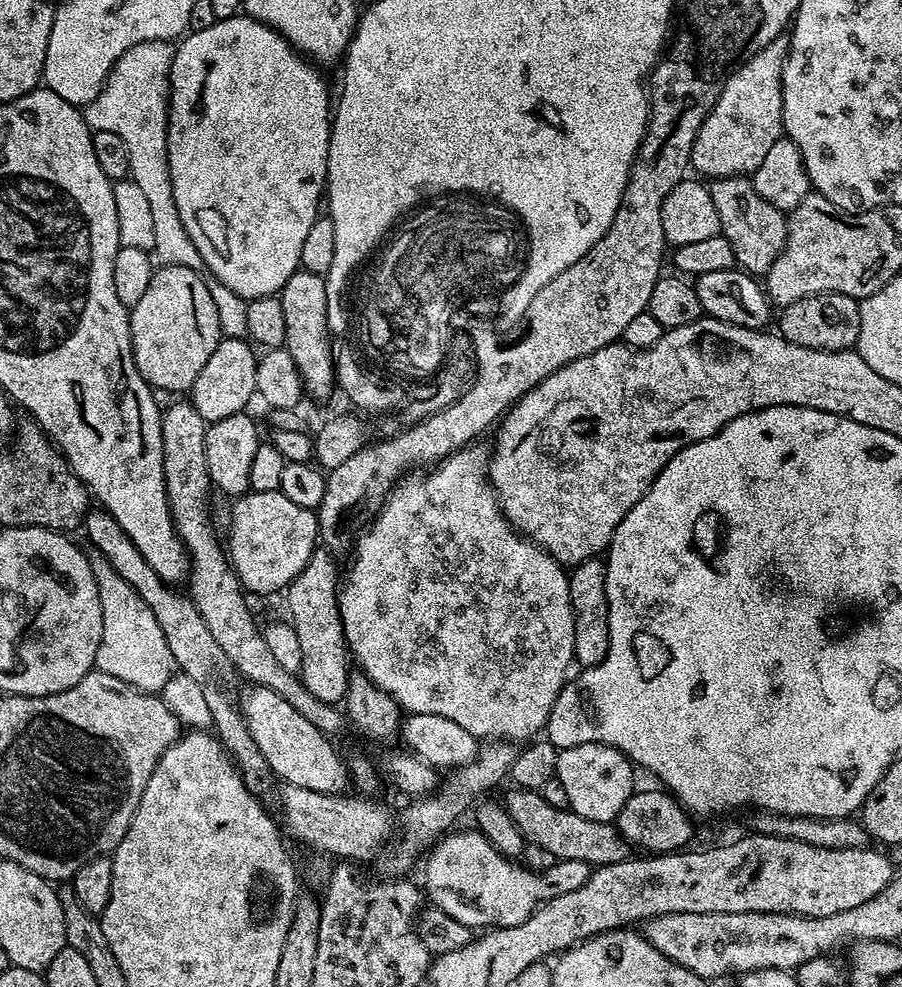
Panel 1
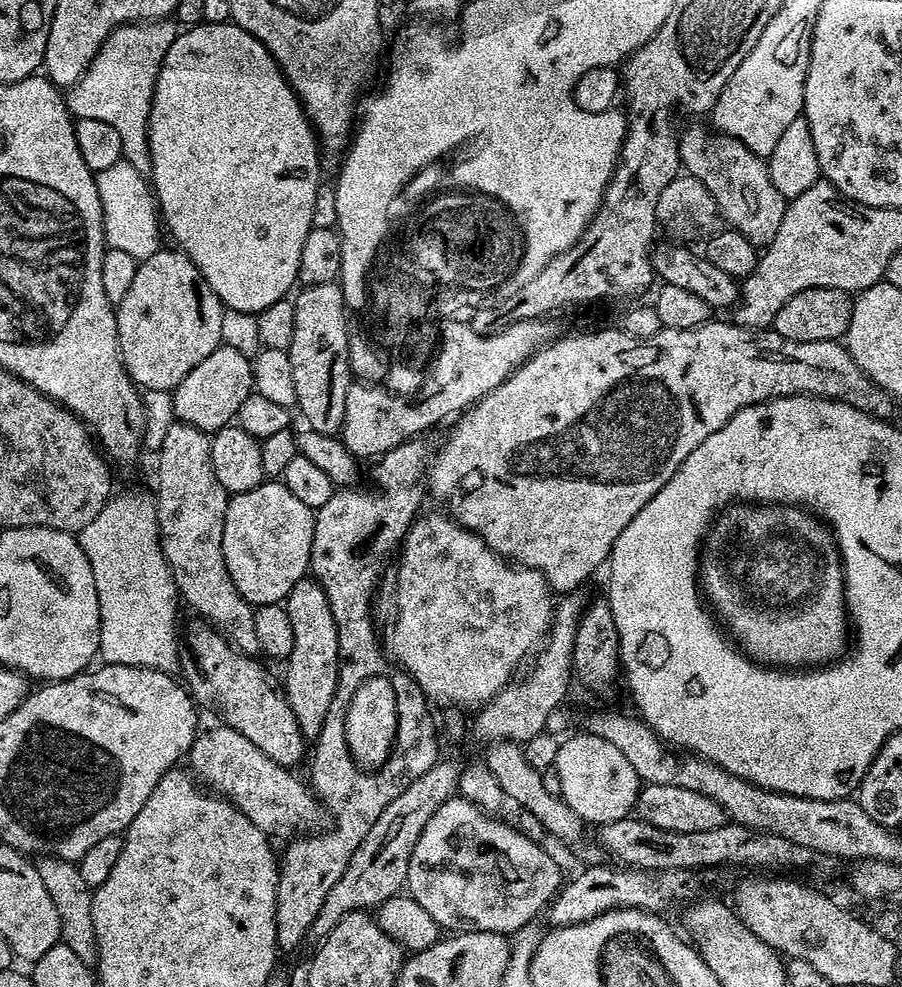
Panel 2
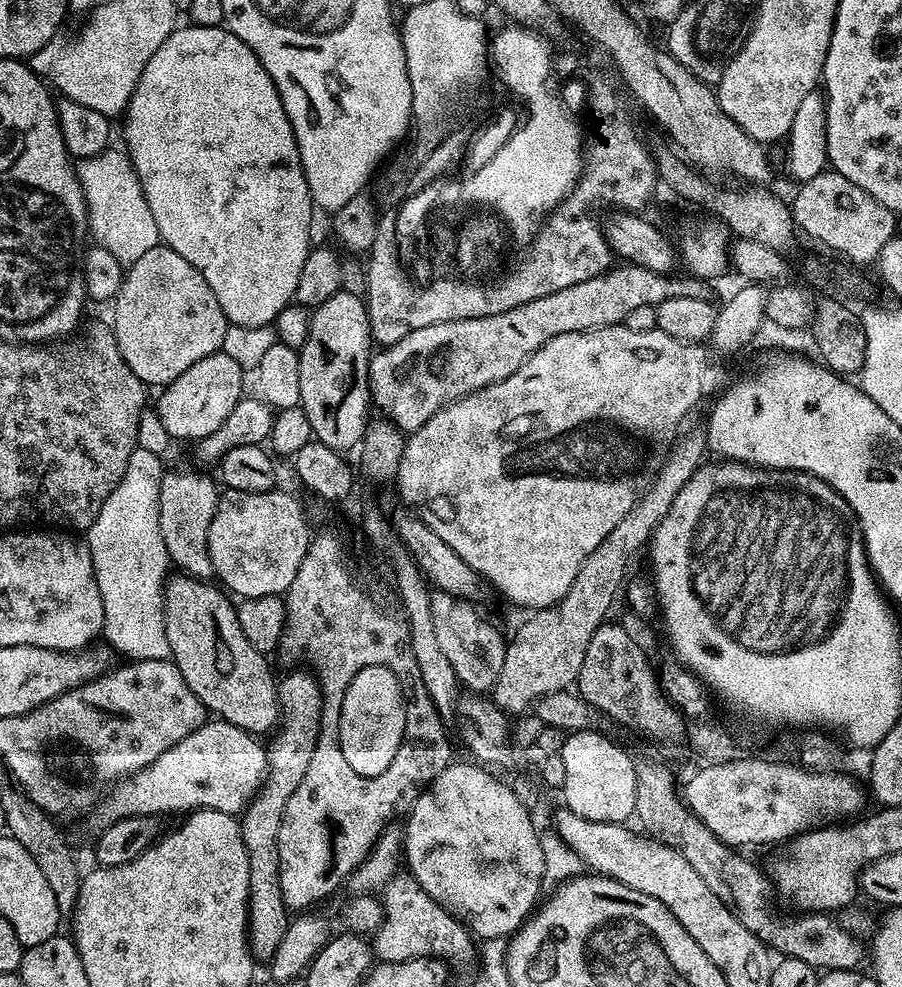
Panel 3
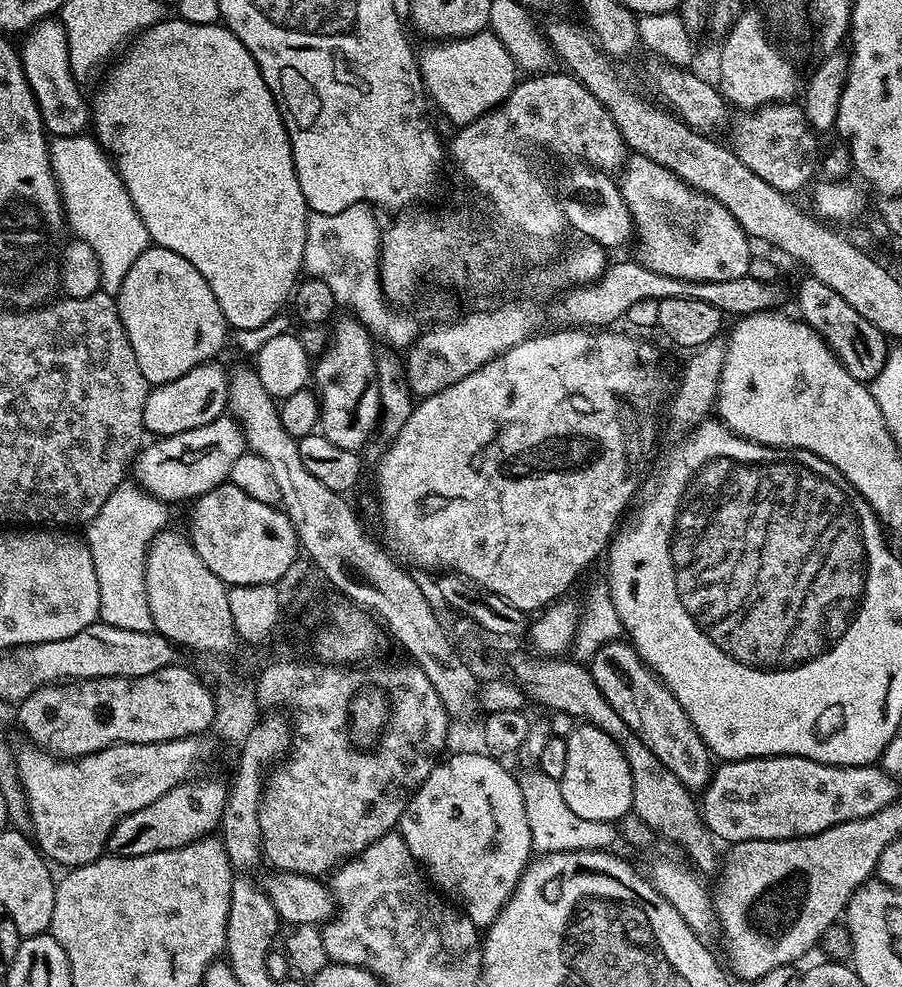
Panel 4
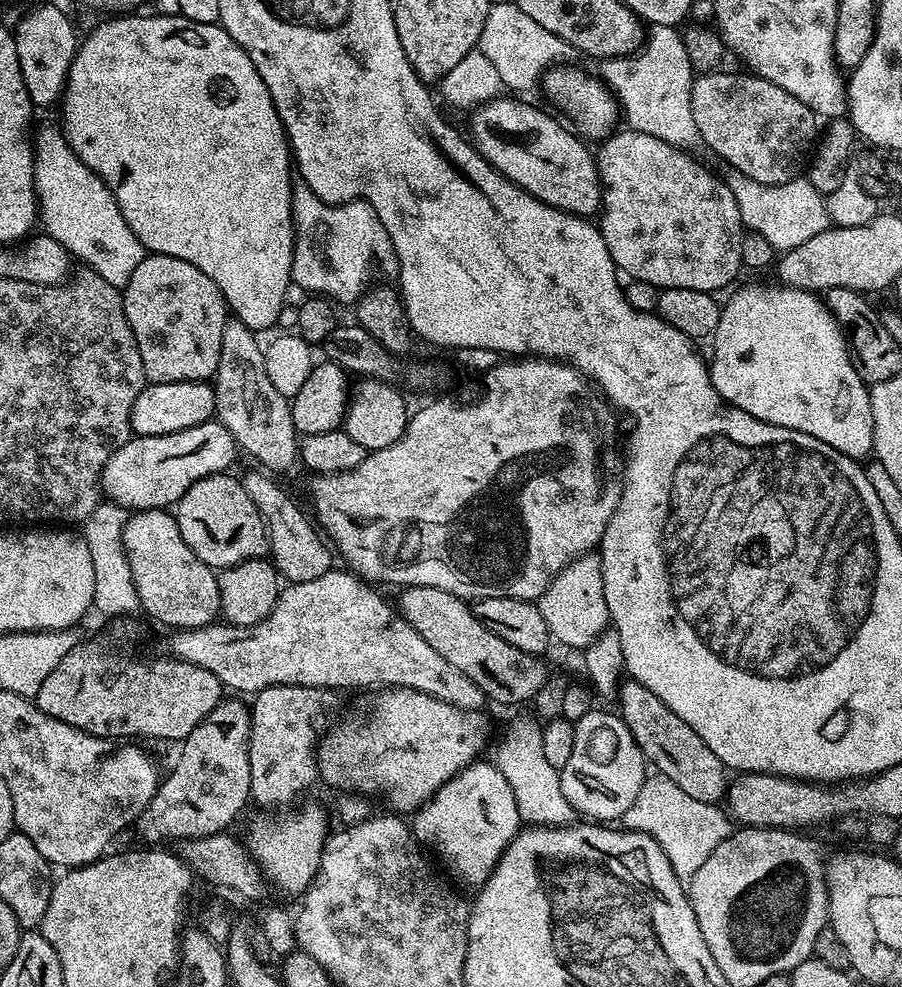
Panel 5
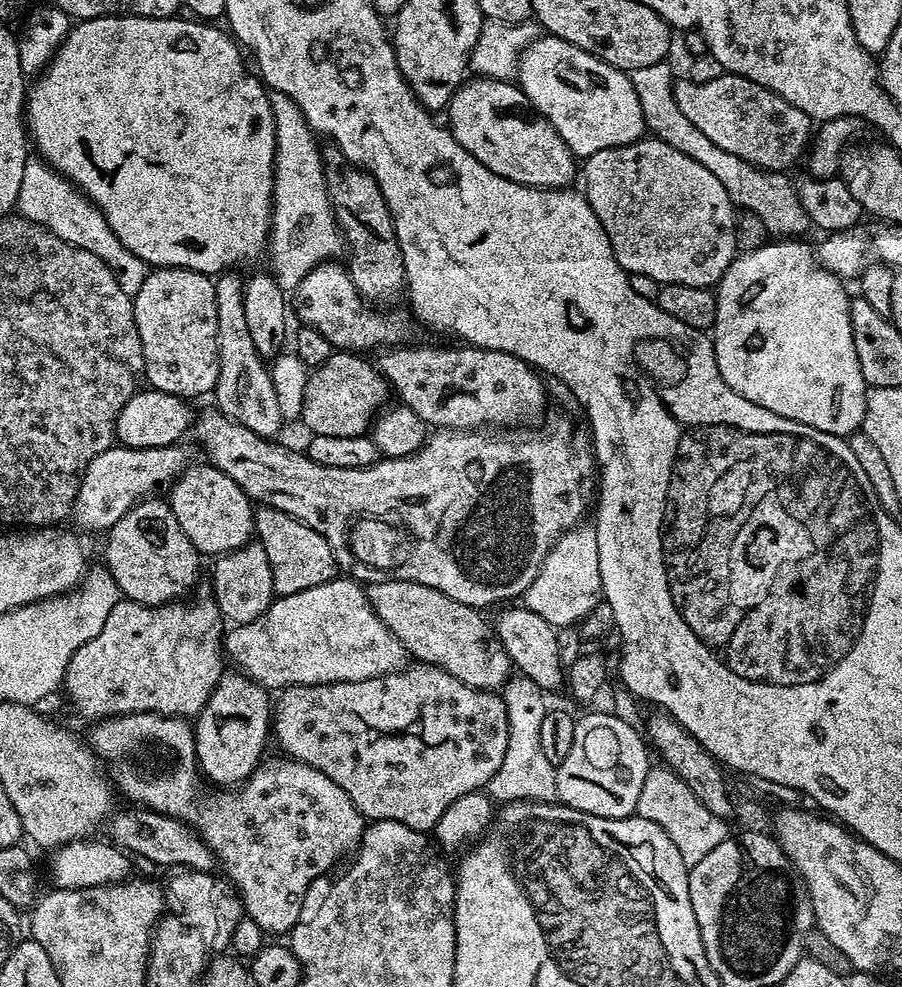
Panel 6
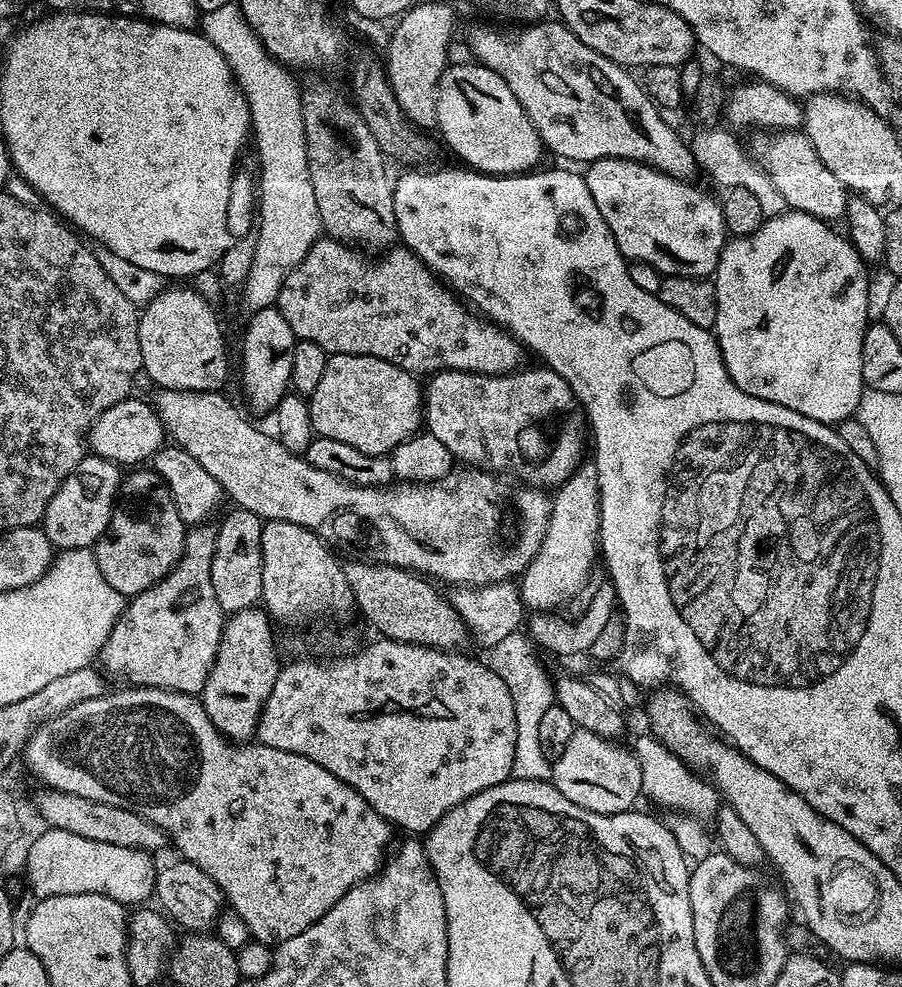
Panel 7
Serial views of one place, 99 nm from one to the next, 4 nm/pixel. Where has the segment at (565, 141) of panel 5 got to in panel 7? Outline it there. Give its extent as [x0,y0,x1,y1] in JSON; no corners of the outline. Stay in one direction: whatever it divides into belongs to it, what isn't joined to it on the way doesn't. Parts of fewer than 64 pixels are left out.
[435,62,544,176]

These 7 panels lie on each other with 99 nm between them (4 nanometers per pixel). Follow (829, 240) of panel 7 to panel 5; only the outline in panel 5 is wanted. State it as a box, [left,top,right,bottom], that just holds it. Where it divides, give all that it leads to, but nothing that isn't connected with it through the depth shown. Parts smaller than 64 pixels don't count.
[710,283,874,462]

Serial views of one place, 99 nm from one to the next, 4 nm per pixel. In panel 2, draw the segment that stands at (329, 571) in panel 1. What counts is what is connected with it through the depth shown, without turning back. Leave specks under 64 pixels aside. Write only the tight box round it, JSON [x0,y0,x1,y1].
[282,578,338,742]

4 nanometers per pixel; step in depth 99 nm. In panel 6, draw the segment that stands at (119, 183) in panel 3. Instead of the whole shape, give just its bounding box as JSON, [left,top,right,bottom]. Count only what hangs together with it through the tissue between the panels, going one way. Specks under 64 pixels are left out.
[15,154,150,298]

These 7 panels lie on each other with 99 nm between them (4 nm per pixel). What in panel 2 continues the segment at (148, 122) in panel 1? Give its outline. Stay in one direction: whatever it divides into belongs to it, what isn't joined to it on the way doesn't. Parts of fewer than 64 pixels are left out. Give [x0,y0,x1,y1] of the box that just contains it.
[66,19,178,174]

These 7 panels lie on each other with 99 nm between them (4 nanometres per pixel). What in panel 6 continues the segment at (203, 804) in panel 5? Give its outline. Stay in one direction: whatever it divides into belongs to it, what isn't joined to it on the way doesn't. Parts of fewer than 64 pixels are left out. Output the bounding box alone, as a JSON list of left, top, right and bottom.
[194,670,270,786]

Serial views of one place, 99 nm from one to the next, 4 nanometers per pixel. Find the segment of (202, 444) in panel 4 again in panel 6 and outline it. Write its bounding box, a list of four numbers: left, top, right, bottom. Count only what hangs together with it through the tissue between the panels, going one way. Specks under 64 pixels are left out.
[71,442,190,532]

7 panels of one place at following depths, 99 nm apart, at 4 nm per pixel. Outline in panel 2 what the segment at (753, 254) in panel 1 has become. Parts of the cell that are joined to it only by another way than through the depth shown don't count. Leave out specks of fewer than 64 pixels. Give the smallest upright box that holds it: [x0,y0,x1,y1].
[679,122,788,246]

